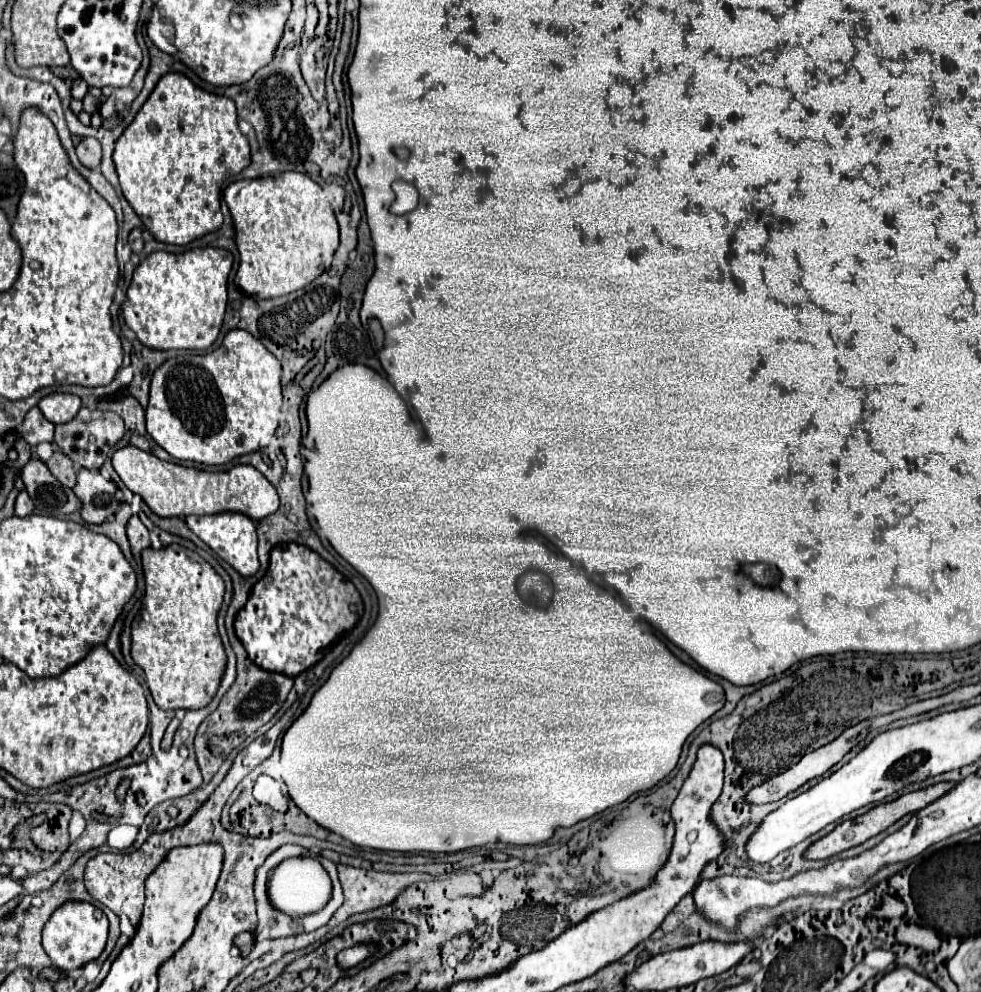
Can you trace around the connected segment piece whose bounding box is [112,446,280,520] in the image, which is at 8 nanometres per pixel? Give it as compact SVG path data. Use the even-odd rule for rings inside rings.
M134 446L118 448L112 456L112 466L122 478L122 482L150 506L160 518L170 516L190 516L190 514L216 514L216 512L242 512L252 520L262 520L278 510L280 500L276 488L266 480L262 472L254 466L238 464L228 472L206 472L198 468L180 466L174 462L164 462L150 452Z

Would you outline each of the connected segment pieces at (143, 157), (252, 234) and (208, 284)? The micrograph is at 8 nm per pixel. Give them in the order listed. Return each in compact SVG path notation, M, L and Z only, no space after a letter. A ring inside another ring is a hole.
M164 74L132 124L122 132L114 150L114 166L122 194L150 234L166 244L184 246L222 226L220 190L228 174L238 174L250 164L250 146L238 130L236 106L230 98L210 94L192 84L184 74Z
M282 172L254 180L238 180L224 190L224 200L234 222L234 240L240 252L240 266L234 282L252 298L278 298L304 288L330 266L338 246L338 222L324 190L306 174Z
M192 248L182 254L152 252L134 270L130 288L126 292L126 304L122 306L126 326L138 336L138 340L156 350L206 350L218 336L224 310L226 310L226 282L232 268L232 254L224 248Z

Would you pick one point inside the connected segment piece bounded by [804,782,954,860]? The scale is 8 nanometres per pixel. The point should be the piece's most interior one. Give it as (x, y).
(849, 833)

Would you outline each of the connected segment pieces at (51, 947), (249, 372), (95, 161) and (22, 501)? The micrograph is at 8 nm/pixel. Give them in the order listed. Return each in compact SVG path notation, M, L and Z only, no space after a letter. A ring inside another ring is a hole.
M68 900L62 906L58 906L48 918L48 922L44 924L42 946L52 958L54 966L58 966L58 970L70 972L70 970L82 968L86 962L96 960L102 954L108 938L108 918L100 910L94 916L94 910L96 908L88 902Z
M230 330L224 340L222 346L206 356L194 356L194 354L178 354L174 358L168 358L162 366L156 368L154 376L152 376L152 384L150 384L150 402L146 408L146 428L148 434L156 440L156 444L160 448L164 448L172 458L176 460L192 460L192 462L200 462L200 464L208 464L208 466L220 466L230 462L236 456L242 454L250 454L254 450L262 450L264 446L268 446L268 442L272 440L276 428L278 428L278 420L280 420L280 404L282 404L282 392L280 392L280 362L278 358L274 358L272 352L266 350L266 346L254 338L250 332L246 330Z
M84 138L78 146L76 146L76 154L78 154L78 160L86 166L86 168L96 168L100 164L100 156L102 156L102 150L100 150L100 142L96 138Z
M22 490L20 494L18 494L18 498L16 498L16 516L28 516L30 512L32 512L32 500L30 500L30 496L26 494L26 490Z

